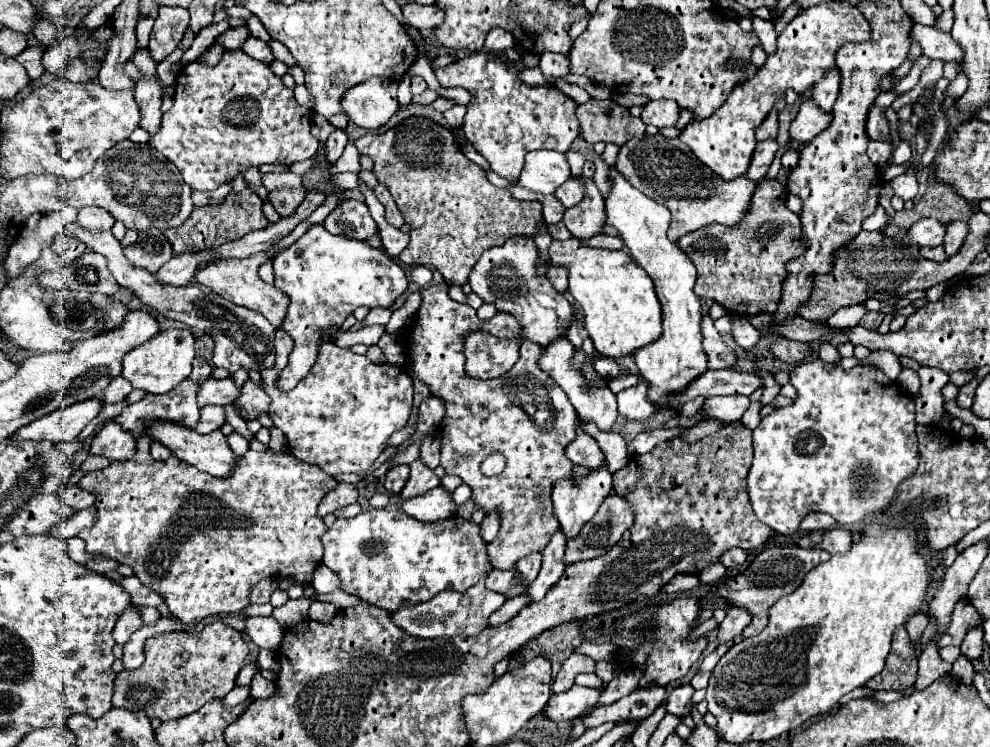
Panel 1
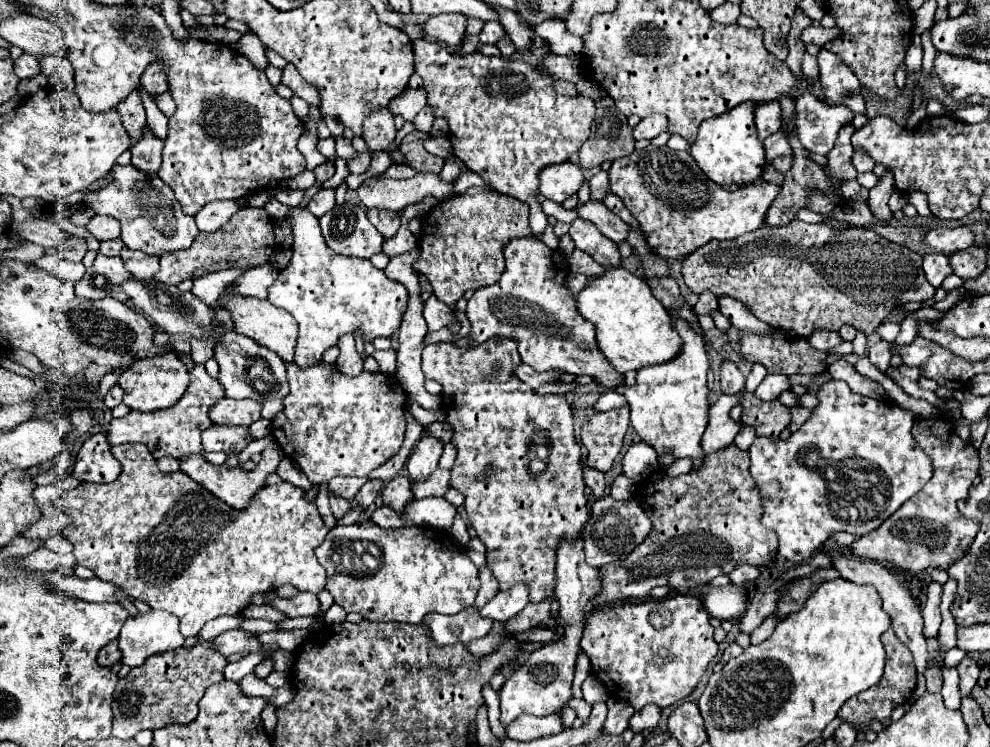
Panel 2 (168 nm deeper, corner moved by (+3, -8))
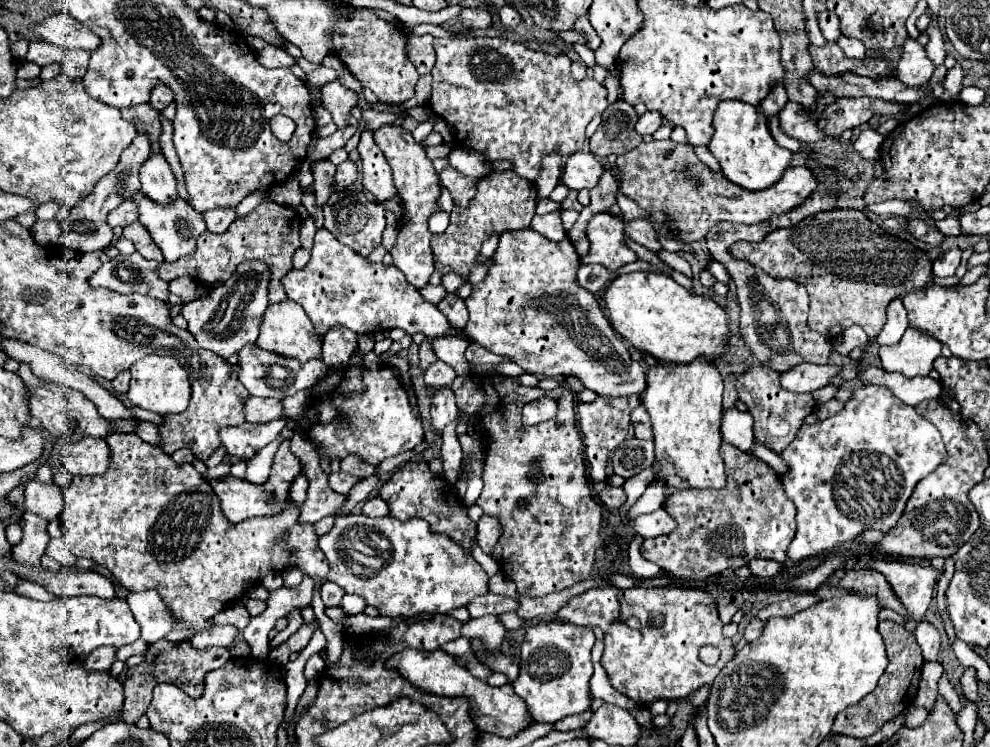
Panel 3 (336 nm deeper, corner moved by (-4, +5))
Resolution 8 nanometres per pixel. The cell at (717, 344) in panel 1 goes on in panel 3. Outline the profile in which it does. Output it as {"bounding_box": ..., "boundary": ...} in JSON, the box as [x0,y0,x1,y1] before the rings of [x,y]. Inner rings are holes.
{"bounding_box":[737,366,817,454],"boundary":[[[757,366],[747,370],[737,380],[737,392],[739,392],[739,400],[743,400],[749,406],[749,412],[755,418],[757,442],[767,446],[775,454],[781,454],[789,446],[789,442],[795,438],[795,432],[801,430],[803,420],[817,408],[817,402],[813,400],[811,394],[797,394],[797,392],[785,390],[779,384],[779,372],[767,366]]]}

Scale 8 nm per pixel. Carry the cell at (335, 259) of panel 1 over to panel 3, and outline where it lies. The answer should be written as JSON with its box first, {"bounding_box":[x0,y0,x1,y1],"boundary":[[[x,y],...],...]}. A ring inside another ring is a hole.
{"bounding_box":[283,228,465,338],"boundary":[[[325,228],[315,234],[309,264],[303,270],[291,270],[283,278],[283,286],[287,296],[305,310],[321,336],[325,336],[327,328],[343,324],[357,334],[377,334],[381,330],[401,328],[411,336],[421,332],[427,338],[465,338],[465,332],[453,328],[435,304],[427,304],[419,296],[417,288],[407,282],[399,268],[369,264],[367,258],[355,256],[351,248],[339,244],[339,240],[335,240]]]}

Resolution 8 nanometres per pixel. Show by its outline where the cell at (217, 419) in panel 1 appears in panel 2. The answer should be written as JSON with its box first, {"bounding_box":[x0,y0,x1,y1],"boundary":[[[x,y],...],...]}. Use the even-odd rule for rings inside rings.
{"bounding_box":[202,423,252,455],"boundary":[[[212,423],[202,433],[204,451],[226,451],[228,455],[240,453],[250,441],[252,441],[252,437],[248,435],[248,427]]]}

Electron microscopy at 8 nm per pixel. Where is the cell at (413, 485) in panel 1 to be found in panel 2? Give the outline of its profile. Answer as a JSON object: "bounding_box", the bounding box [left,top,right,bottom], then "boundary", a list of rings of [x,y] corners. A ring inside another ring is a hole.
{"bounding_box":[406,435,444,481],"boundary":[[[428,435],[416,443],[416,447],[406,463],[406,469],[408,469],[412,481],[424,481],[436,471],[438,459],[442,455],[442,447],[444,445],[440,443],[440,439],[428,437]]]}

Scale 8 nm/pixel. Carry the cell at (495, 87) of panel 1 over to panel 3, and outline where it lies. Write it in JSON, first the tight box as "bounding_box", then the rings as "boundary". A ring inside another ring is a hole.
{"bounding_box":[429,38,607,182],"boundary":[[[435,38],[435,52],[437,52],[437,62],[435,62],[433,70],[431,70],[431,74],[433,74],[433,92],[431,92],[431,98],[429,98],[429,108],[455,128],[455,140],[461,146],[481,152],[489,162],[511,160],[513,162],[513,170],[519,176],[523,176],[525,180],[531,180],[531,182],[539,176],[539,172],[541,172],[541,158],[545,154],[551,154],[551,152],[575,154],[585,142],[585,128],[587,128],[587,124],[593,120],[595,114],[601,114],[607,108],[607,90],[605,90],[605,86],[599,84],[593,78],[575,80],[573,74],[571,74],[571,60],[565,54],[551,56],[551,54],[545,54],[545,52],[539,52],[539,50],[531,50],[525,44],[515,44],[515,42],[505,40],[505,38],[467,38],[467,40]]]}

